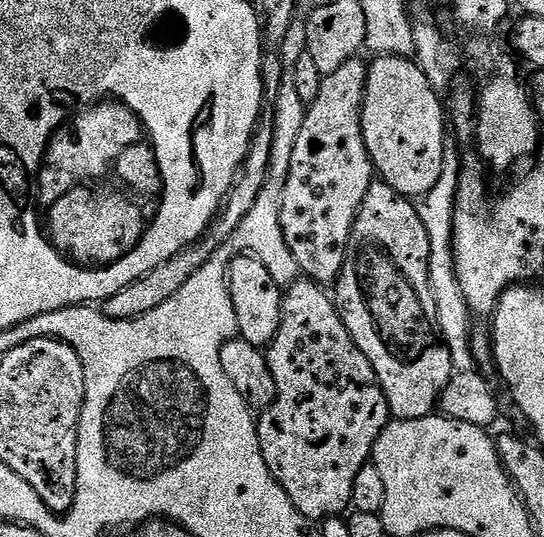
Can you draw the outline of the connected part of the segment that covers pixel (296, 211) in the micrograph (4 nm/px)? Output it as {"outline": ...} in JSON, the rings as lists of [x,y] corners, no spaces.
{"outline":[[[357,58],[346,62],[346,66],[338,66],[334,74],[319,81],[320,89],[313,100],[311,97],[306,122],[302,122],[302,130],[298,130],[298,142],[294,142],[294,158],[290,158],[290,174],[280,199],[280,221],[286,246],[290,246],[290,254],[294,254],[294,262],[298,262],[301,273],[321,286],[332,286],[339,280],[348,255],[352,223],[362,206],[362,198],[366,198],[374,182],[374,165],[362,138],[360,121],[360,107],[364,104],[368,77],[368,64],[362,60]]]}

